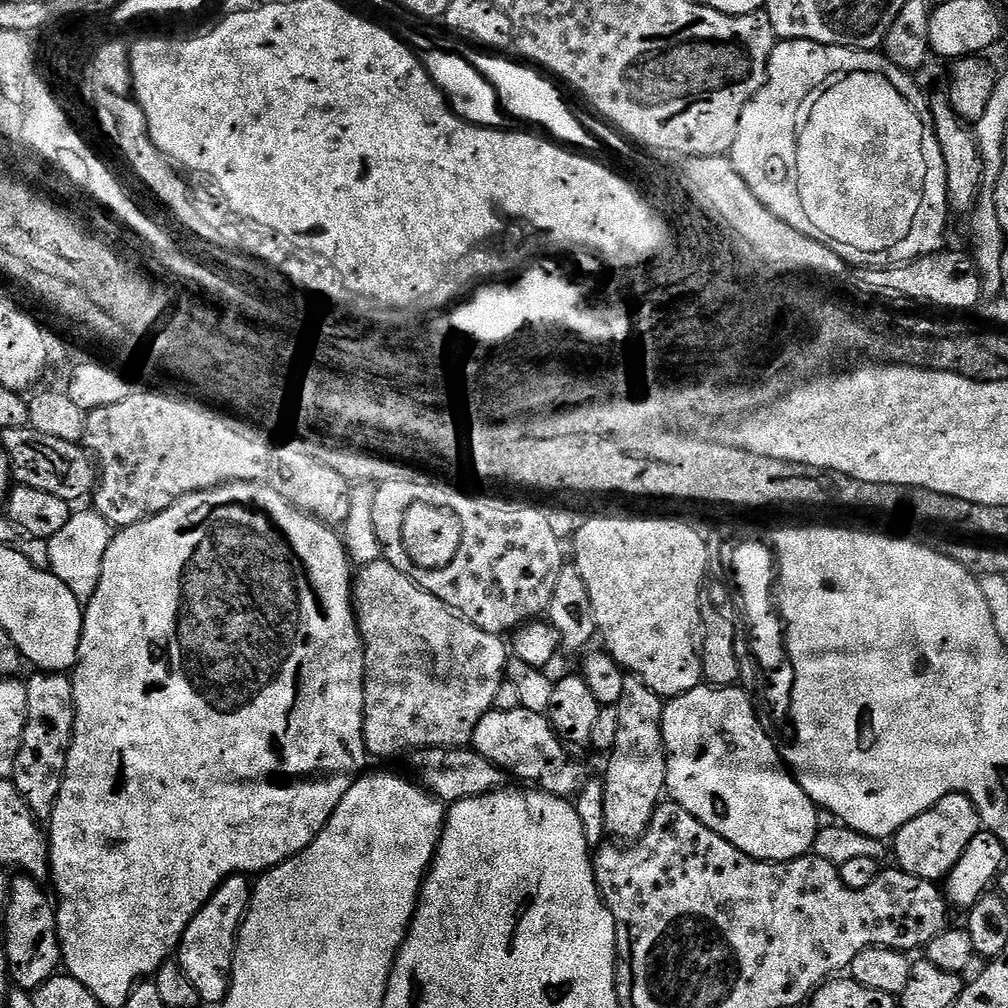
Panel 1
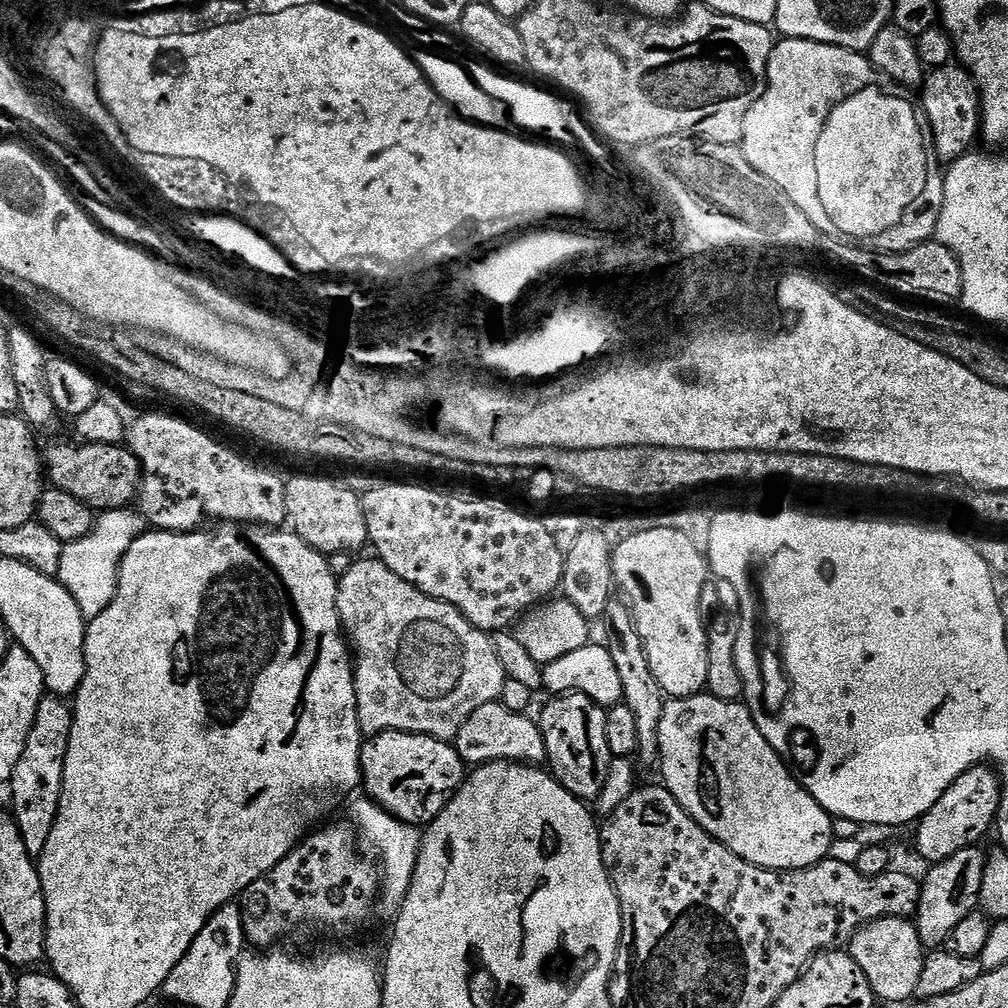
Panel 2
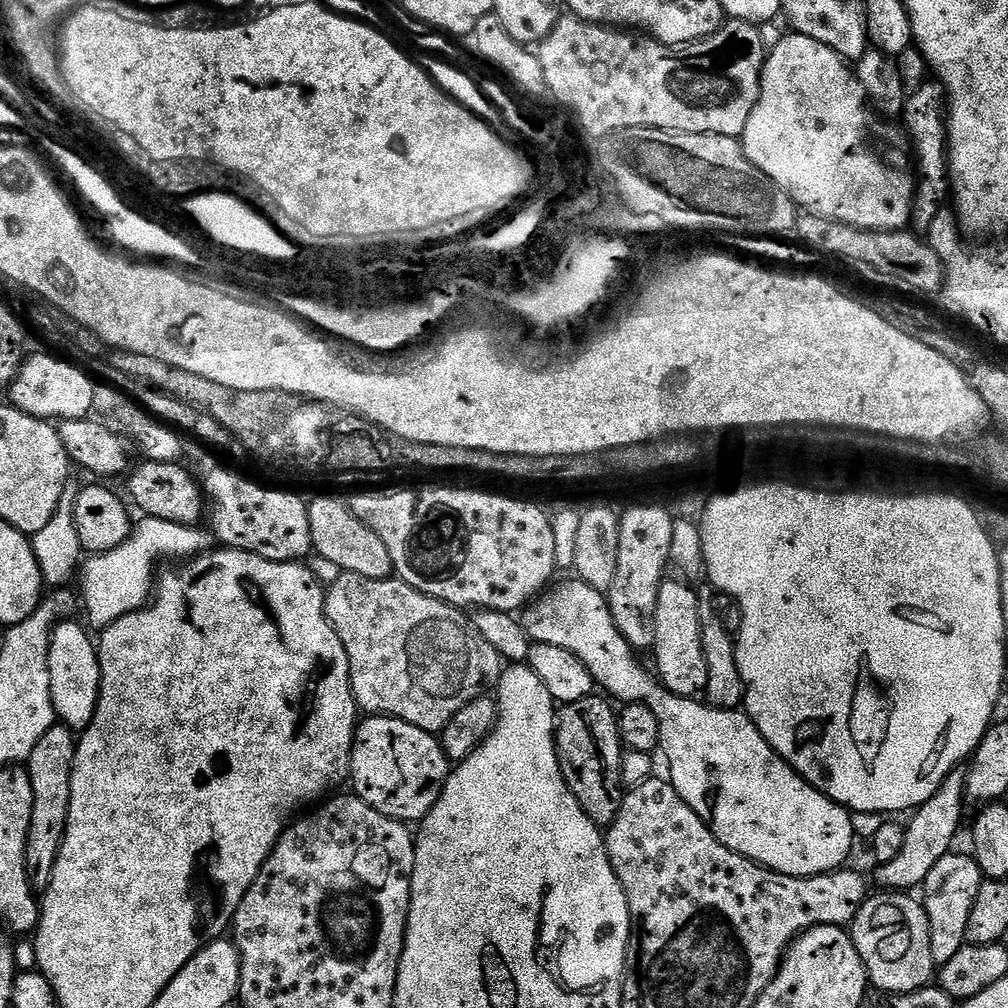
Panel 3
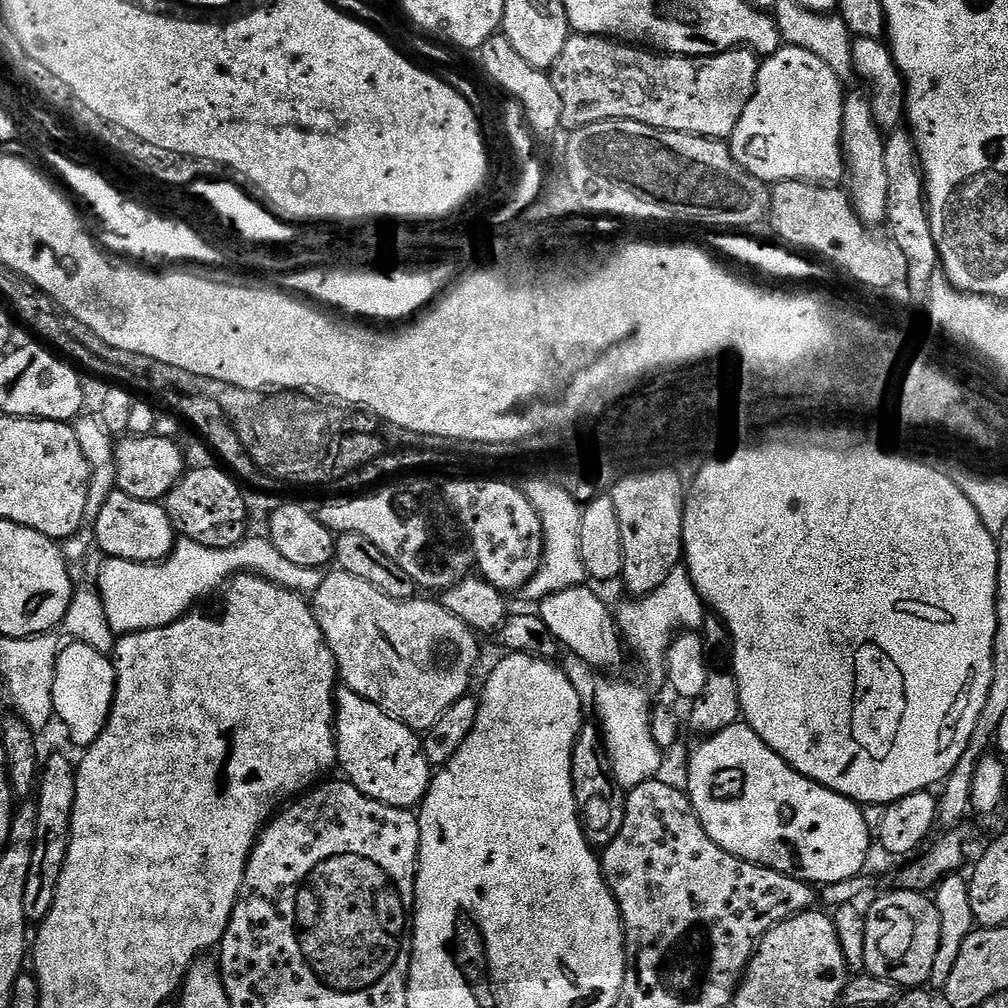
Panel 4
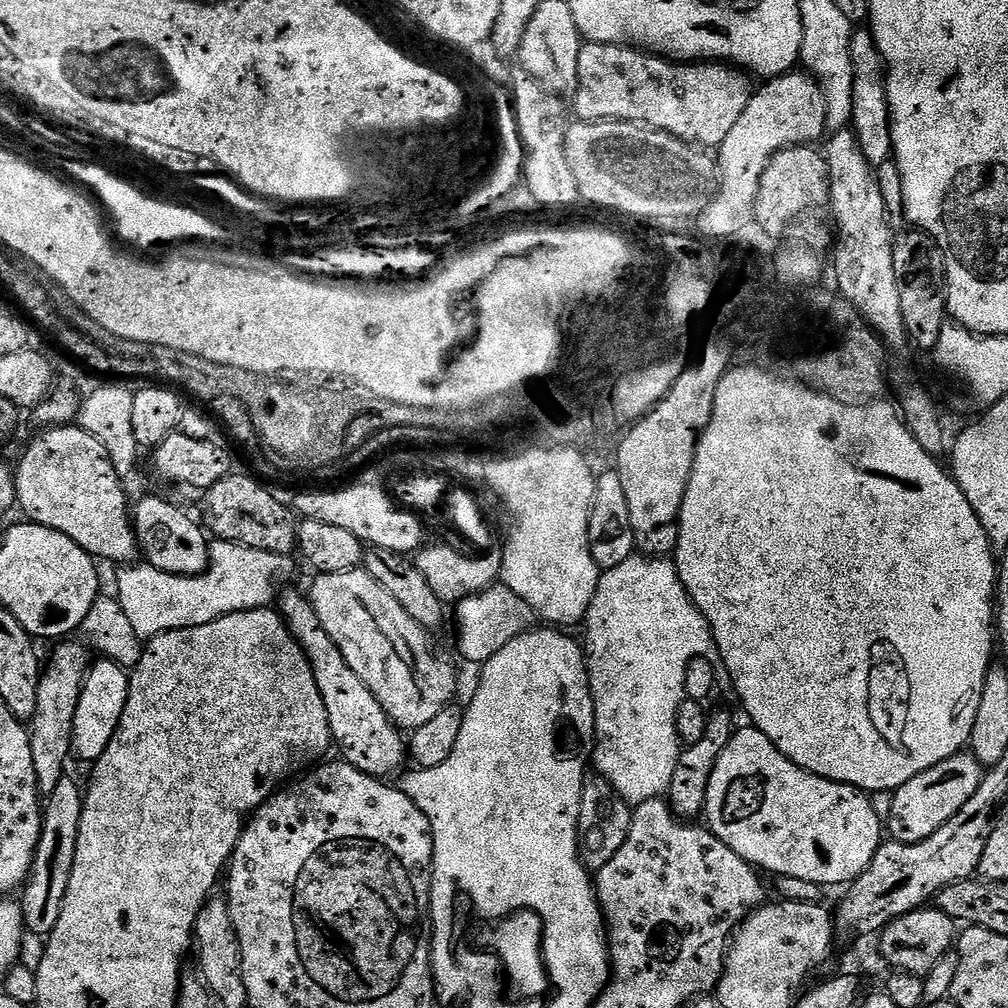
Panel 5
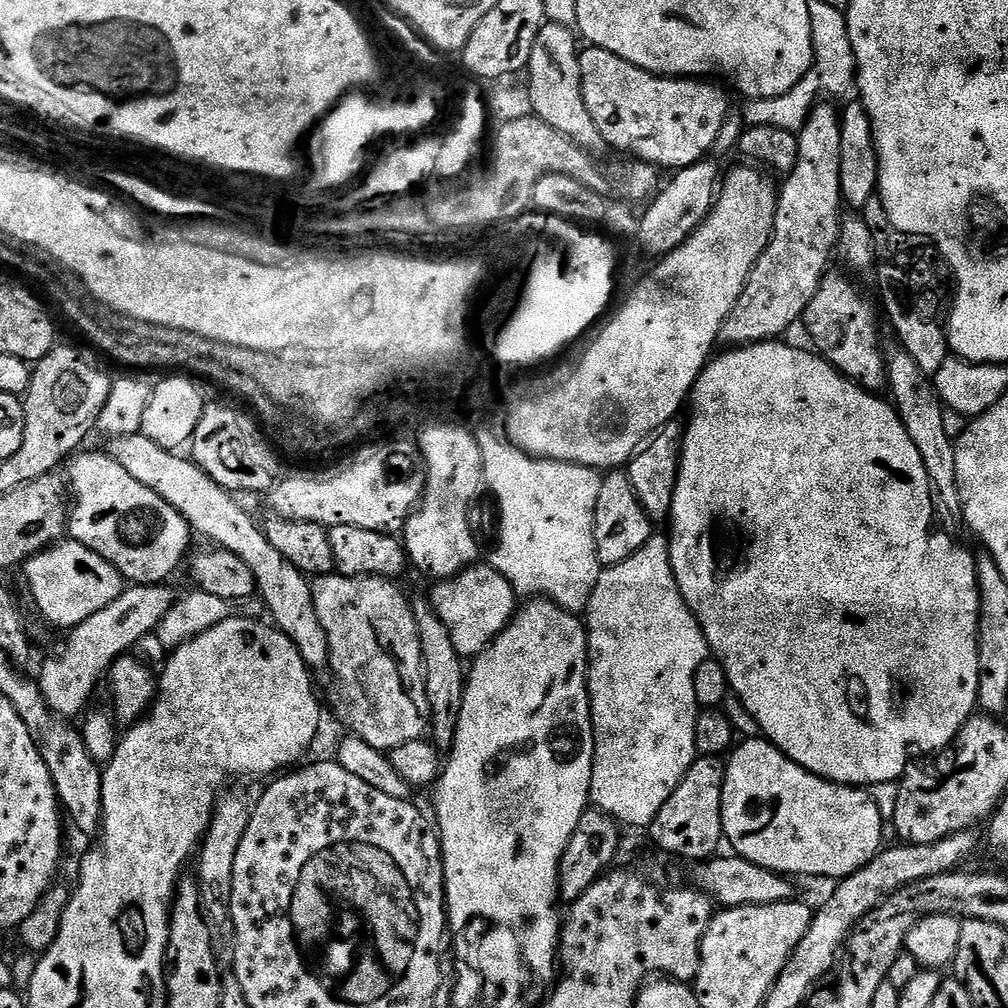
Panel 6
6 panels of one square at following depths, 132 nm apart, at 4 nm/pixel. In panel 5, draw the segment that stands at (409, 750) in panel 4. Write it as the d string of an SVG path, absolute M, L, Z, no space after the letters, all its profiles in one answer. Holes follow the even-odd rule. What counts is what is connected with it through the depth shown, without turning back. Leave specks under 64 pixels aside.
M281 591L278 611L288 633L308 659L318 694L322 696L322 706L326 706L326 718L335 747L340 747L344 755L341 756L343 763L377 778L390 778L388 776L394 772L399 773L405 767L404 760L406 764L406 740L401 729L388 719L372 692L350 670L350 666L346 666L342 652L334 646L330 634L320 628L314 606L296 592Z

